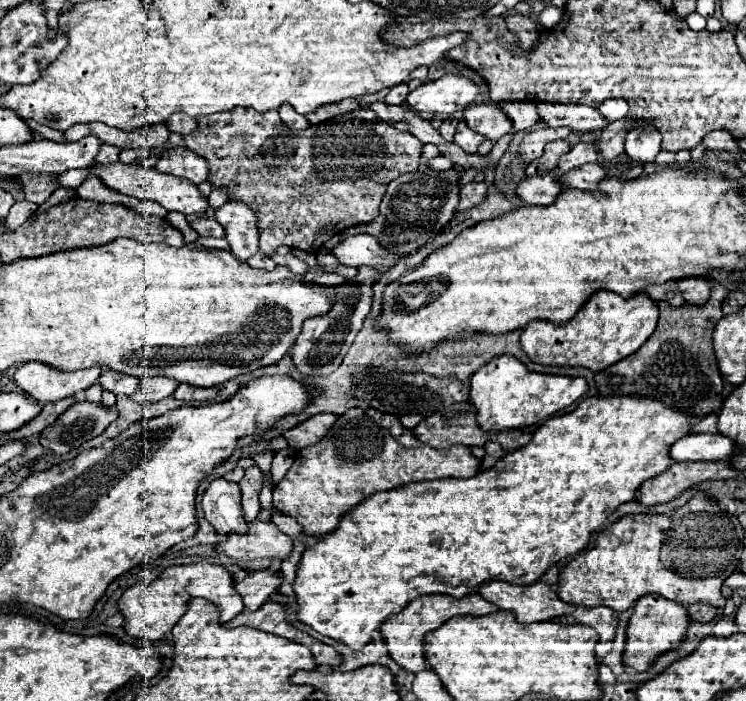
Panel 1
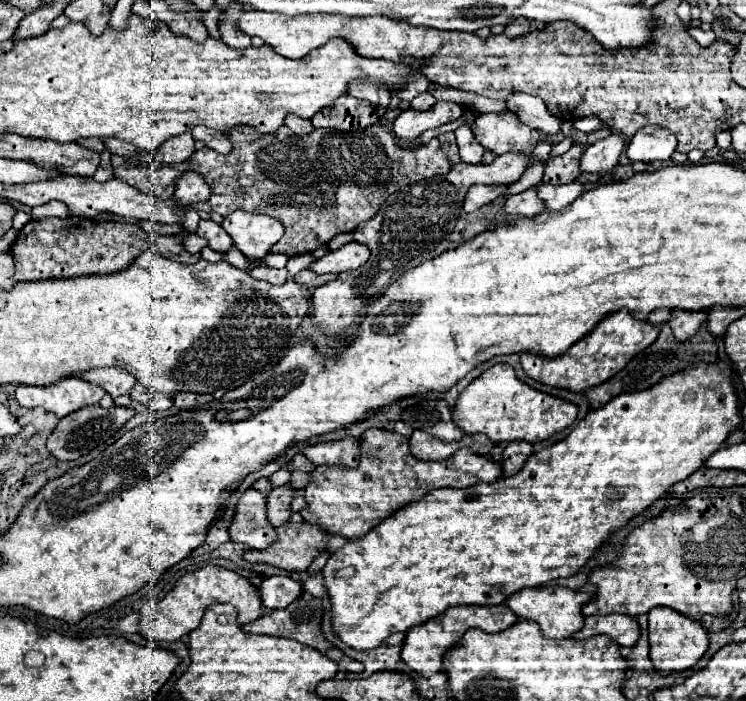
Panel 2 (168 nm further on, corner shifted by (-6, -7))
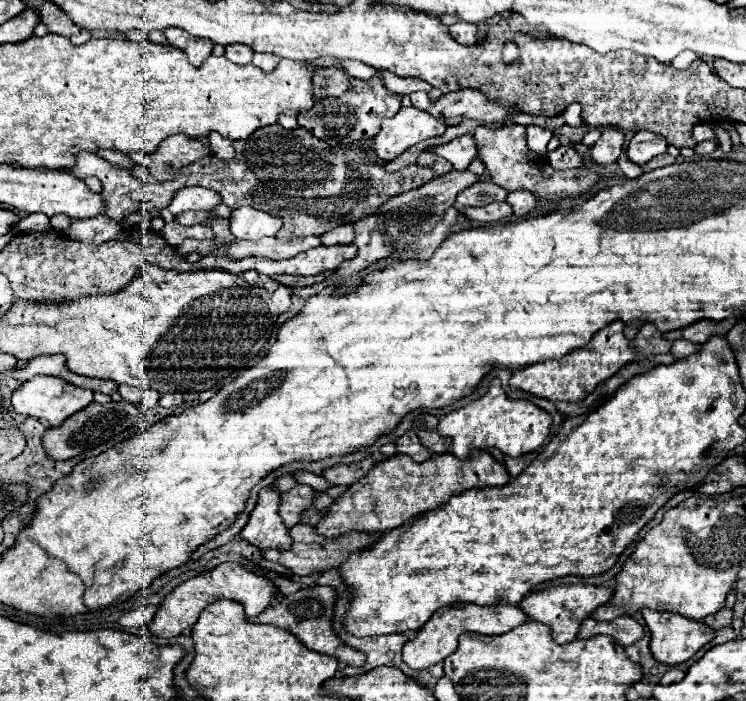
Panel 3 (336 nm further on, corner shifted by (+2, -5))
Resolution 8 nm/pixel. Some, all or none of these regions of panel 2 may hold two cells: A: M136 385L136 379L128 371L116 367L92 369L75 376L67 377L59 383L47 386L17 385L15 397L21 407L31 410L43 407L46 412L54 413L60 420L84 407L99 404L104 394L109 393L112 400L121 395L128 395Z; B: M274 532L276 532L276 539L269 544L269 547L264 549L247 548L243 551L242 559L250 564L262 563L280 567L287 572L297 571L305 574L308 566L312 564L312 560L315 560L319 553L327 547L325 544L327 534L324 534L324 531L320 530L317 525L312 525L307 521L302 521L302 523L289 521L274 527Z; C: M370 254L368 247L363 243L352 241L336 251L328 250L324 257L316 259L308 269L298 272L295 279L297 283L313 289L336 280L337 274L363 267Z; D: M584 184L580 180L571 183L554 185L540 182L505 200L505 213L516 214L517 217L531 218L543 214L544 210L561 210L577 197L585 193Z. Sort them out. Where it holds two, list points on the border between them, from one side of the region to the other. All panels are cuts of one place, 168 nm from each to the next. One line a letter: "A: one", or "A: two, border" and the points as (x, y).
A: two, border (76, 376), (100, 385), (106, 392)
B: one
C: two, border (309, 269), (318, 273), (336, 274)
D: two, border (537, 186), (538, 196), (546, 204), (547, 208)

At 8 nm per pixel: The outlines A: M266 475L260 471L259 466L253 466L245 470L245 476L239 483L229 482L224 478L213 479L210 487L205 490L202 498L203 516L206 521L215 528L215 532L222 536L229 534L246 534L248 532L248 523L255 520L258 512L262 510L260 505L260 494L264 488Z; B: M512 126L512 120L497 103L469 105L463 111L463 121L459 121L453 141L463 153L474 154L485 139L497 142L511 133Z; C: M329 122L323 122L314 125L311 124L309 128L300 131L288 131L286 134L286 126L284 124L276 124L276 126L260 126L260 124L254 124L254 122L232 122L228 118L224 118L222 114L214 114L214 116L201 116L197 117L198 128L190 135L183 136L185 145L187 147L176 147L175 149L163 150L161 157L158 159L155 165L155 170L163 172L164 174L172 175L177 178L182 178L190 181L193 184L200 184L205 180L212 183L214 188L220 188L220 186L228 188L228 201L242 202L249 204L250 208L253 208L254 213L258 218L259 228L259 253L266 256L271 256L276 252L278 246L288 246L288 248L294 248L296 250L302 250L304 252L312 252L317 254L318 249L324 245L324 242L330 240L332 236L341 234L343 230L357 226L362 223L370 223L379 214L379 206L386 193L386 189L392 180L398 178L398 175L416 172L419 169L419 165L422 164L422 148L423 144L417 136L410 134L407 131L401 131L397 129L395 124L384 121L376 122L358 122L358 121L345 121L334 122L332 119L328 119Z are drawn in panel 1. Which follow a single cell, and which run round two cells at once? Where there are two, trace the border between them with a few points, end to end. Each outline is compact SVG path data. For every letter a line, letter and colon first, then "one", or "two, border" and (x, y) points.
A: two, border (239, 483), (238, 486), (241, 492), (240, 505), (247, 523)
B: two, border (463, 120), (471, 129), (485, 138)
C: two, border (187, 146), (205, 160), (208, 171), (207, 179)

